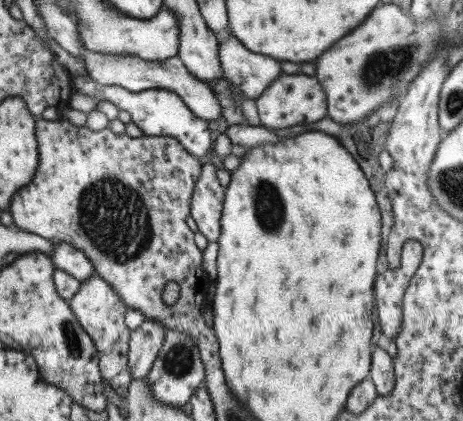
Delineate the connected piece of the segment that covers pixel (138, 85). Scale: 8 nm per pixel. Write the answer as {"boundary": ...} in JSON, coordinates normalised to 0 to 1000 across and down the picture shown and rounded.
{"boundary":[[[184,116],[177,126],[188,181],[210,202],[220,204],[261,204],[279,219],[302,219],[320,211],[361,211],[378,221],[395,240],[397,252],[430,283],[447,290],[469,285],[477,278],[479,259],[454,209],[454,200],[428,190],[391,150],[382,133],[359,143],[317,143],[294,140],[283,131],[216,131]]]}

